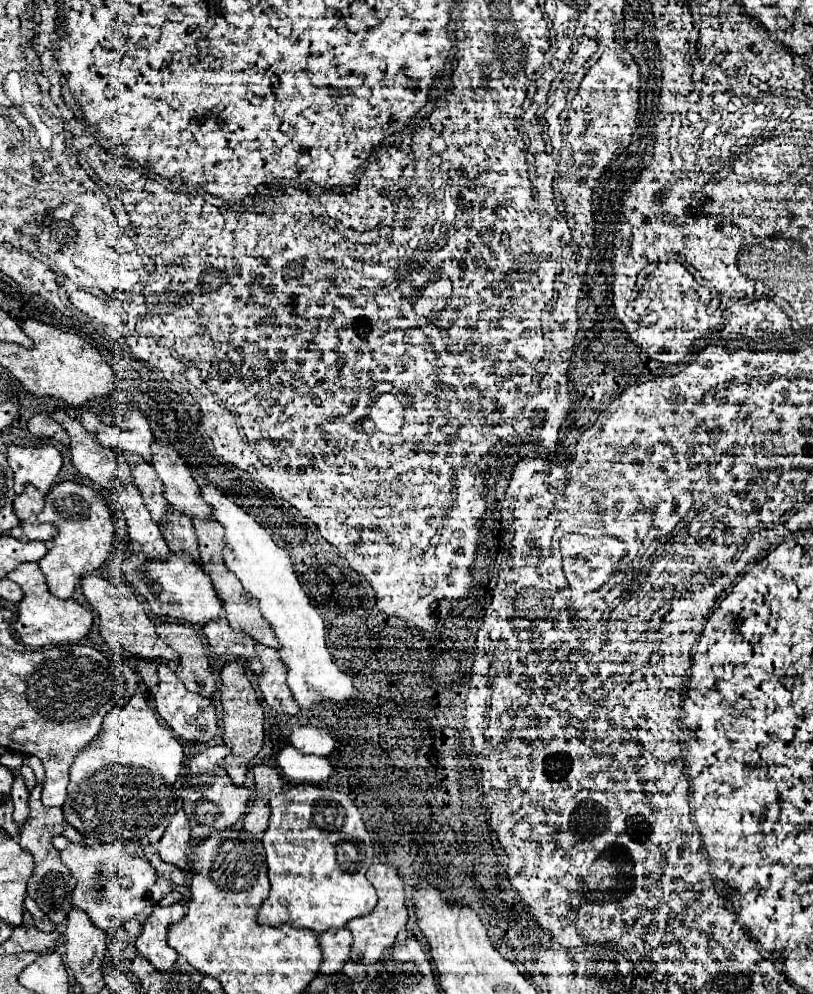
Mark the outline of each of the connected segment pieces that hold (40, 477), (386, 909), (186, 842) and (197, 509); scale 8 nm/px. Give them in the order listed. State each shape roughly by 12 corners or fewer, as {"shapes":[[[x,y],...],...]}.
{"shapes":[[[11,445],[17,495],[25,483],[47,493],[63,465],[53,445]],[[373,863],[379,903],[353,919],[351,961],[375,963],[407,925],[397,869]],[[179,809],[163,839],[159,855],[165,863],[187,869],[191,827]],[[155,443],[151,465],[173,509],[213,517],[191,469]]]}

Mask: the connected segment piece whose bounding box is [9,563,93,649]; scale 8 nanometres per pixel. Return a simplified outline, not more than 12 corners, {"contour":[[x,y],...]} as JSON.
{"contour":[[37,563],[9,573],[25,593],[15,631],[43,649],[87,637],[93,615],[59,601]]}

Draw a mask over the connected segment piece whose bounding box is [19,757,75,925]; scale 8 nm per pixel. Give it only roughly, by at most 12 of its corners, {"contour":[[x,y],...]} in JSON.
{"contour":[[25,757],[37,785],[19,841],[35,857],[27,893],[59,925],[73,907],[73,875],[51,845],[59,807],[41,803],[43,765]]}

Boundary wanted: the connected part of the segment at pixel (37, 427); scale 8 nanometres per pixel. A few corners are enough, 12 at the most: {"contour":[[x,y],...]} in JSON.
{"contour":[[35,415],[29,431],[69,445],[69,435],[53,417]]}

